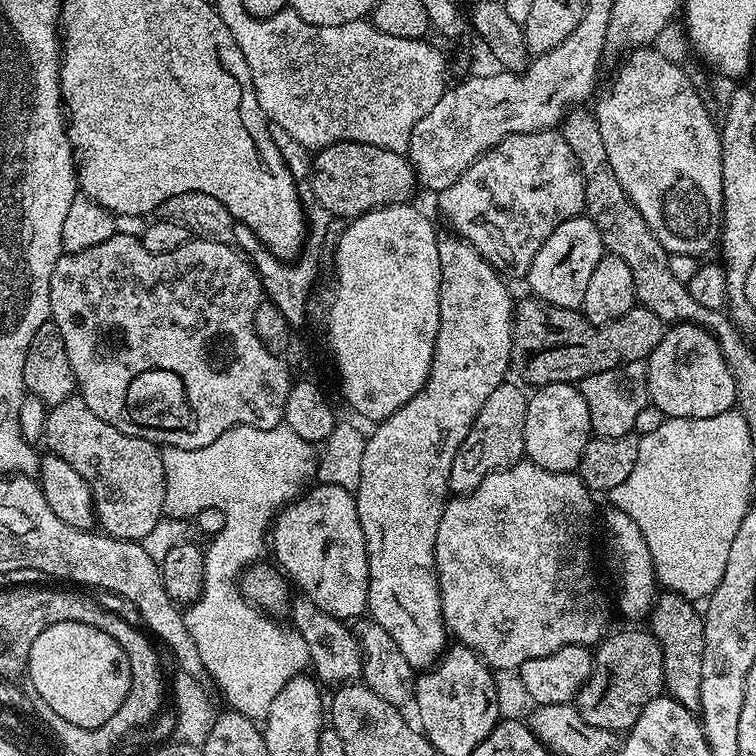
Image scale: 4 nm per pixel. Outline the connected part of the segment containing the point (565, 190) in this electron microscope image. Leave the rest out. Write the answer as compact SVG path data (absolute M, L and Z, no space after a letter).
M559 131L523 132L508 136L489 152L479 156L461 174L458 182L439 193L440 212L451 231L465 240L494 270L509 281L523 281L534 262L534 254L542 250L542 242L570 218L584 212L584 179L578 158Z

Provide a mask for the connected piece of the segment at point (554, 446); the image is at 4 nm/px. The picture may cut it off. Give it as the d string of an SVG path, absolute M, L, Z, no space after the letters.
M575 383L542 384L536 393L528 396L526 426L524 427L524 456L542 470L576 472L580 466L582 450L594 433L590 426L590 410L586 398Z

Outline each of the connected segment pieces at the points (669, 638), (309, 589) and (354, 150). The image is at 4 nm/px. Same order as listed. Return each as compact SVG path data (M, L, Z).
M667 590L657 595L650 609L650 631L660 644L664 663L664 687L686 710L699 713L702 702L702 654L706 650L706 634L701 609L685 596Z
M317 483L280 509L270 528L270 548L276 551L275 563L285 577L296 584L301 593L310 597L326 614L345 622L365 615L368 607L368 555L362 522L358 522L356 498L342 486Z
M343 140L319 149L311 157L312 198L331 216L355 218L387 204L406 204L418 185L404 152Z

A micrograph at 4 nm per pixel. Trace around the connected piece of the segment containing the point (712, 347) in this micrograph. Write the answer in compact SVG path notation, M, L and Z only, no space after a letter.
M674 324L665 331L646 359L648 366L648 399L658 406L668 418L714 418L714 414L733 411L736 404L734 378L730 378L730 366L722 358L722 350L711 332L699 324Z

